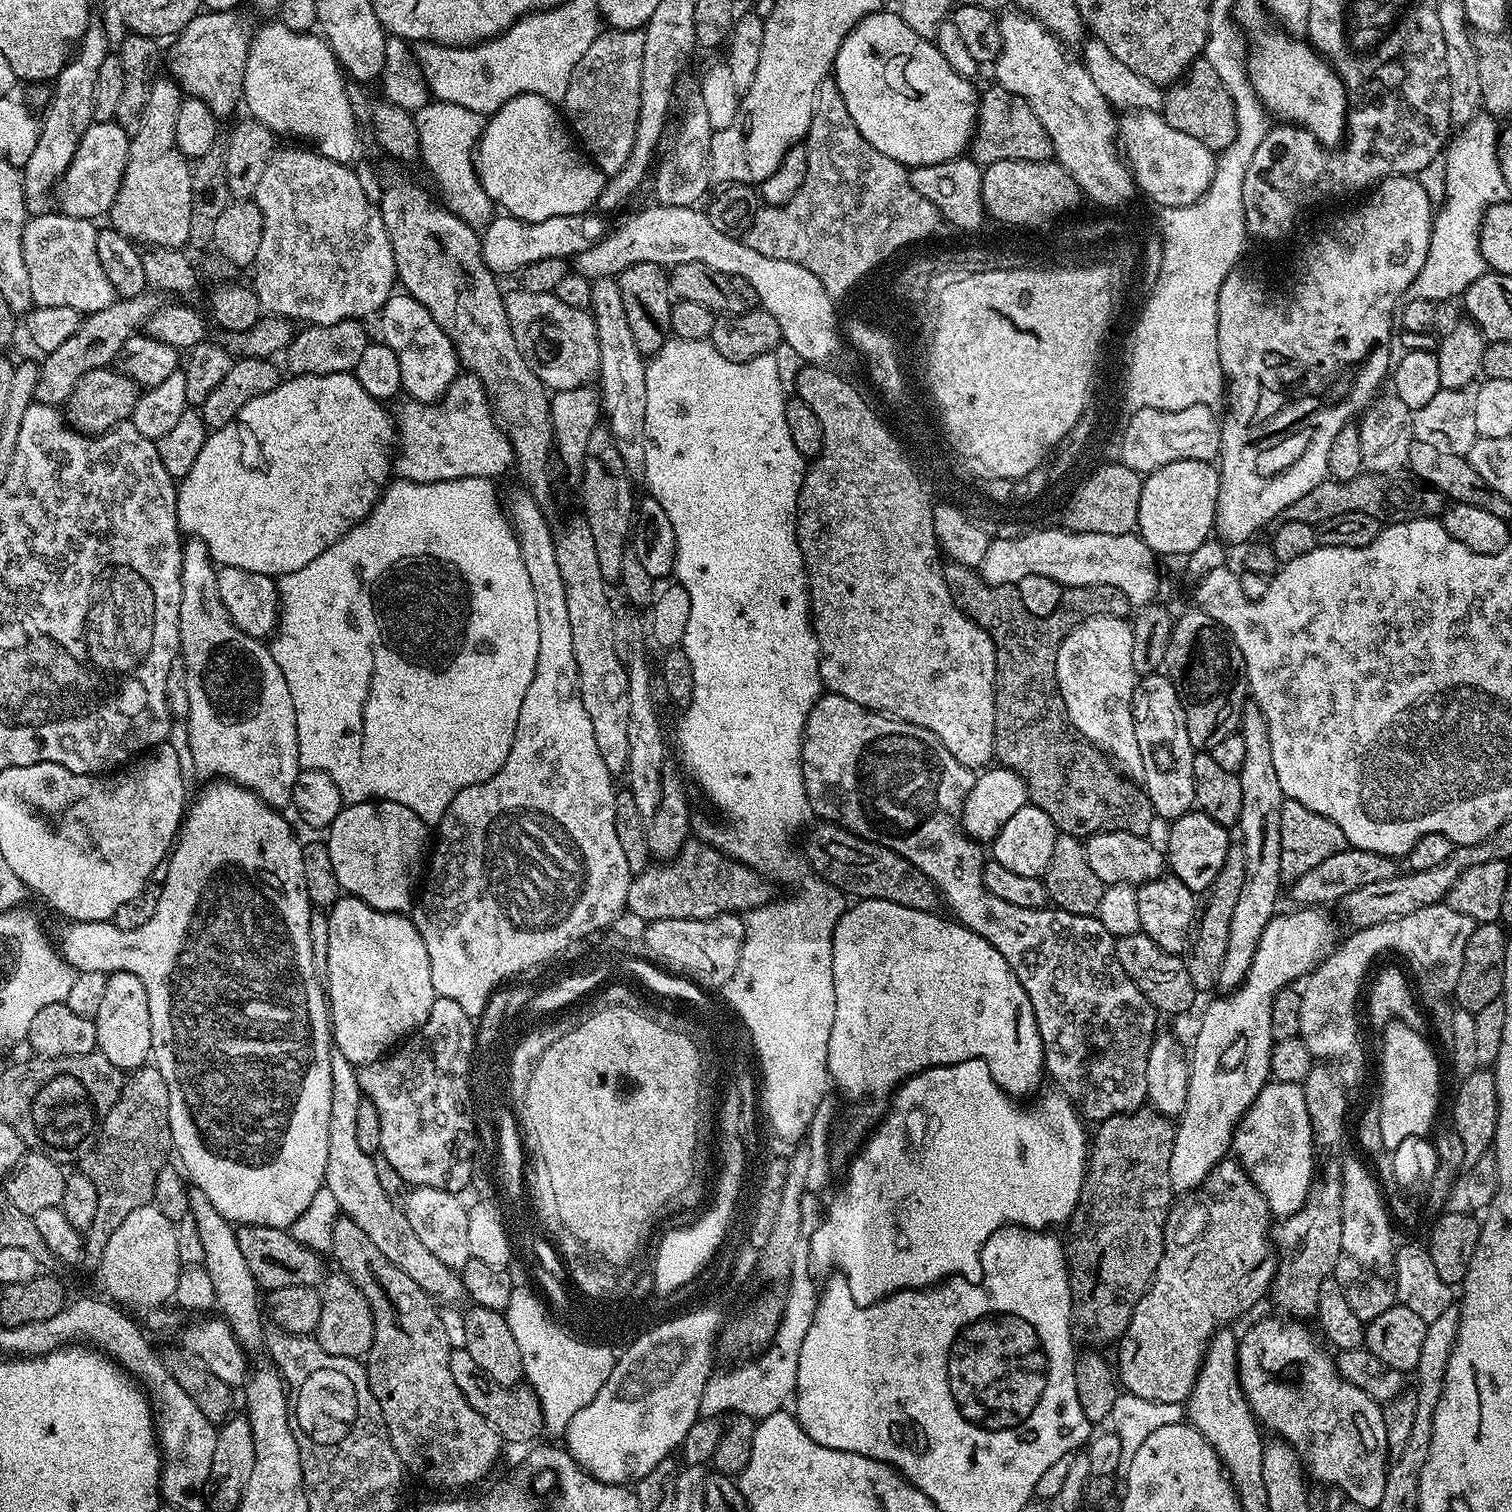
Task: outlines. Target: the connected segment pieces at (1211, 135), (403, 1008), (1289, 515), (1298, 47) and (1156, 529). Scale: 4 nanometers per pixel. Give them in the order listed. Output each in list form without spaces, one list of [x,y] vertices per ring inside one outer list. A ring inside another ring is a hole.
[[[1198,66],[1198,70],[1193,70],[1191,74],[1185,74],[1188,81],[1186,86],[1177,88],[1170,94],[1170,98],[1164,98],[1162,115],[1168,125],[1173,126],[1174,130],[1179,130],[1182,134],[1188,134],[1192,138],[1197,138],[1204,146],[1219,154],[1228,149],[1237,136],[1237,116],[1233,104],[1228,102],[1222,86],[1218,84],[1214,72],[1208,66]]]
[[[341,895],[327,918],[330,954],[326,999],[332,1043],[350,1064],[363,1066],[391,1053],[426,1022],[437,997],[430,978],[430,954],[426,954],[426,942],[407,915],[380,912],[357,896]]]
[[[1369,472],[1350,478],[1348,481],[1326,478],[1310,490],[1310,494],[1302,494],[1298,502],[1293,502],[1291,506],[1286,506],[1280,511],[1279,519],[1283,522],[1306,522],[1313,526],[1319,526],[1326,522],[1326,518],[1338,518],[1338,514],[1370,514],[1370,518],[1378,518],[1388,524],[1397,524],[1407,520],[1426,520],[1436,518],[1443,513],[1446,507],[1446,497],[1444,493],[1429,487],[1411,474],[1393,474],[1390,472]]]
[[[1262,28],[1250,38],[1250,51],[1246,56],[1248,81],[1251,82],[1256,96],[1264,105],[1264,111],[1280,122],[1291,122],[1306,129],[1319,144],[1336,146],[1346,135],[1348,122],[1348,92],[1340,81],[1335,68],[1321,56],[1311,44],[1300,40],[1287,40],[1272,28]]]
[[[1206,460],[1170,462],[1145,475],[1142,481],[1136,527],[1150,551],[1161,557],[1184,558],[1213,535],[1220,489],[1220,473],[1215,463]]]

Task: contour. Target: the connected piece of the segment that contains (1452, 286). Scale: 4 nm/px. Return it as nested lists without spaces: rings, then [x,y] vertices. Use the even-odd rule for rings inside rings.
[[[1439,205],[1432,221],[1430,250],[1418,278],[1414,278],[1406,293],[1410,300],[1443,302],[1451,296],[1459,297],[1486,270],[1484,255],[1480,253],[1480,224],[1474,218],[1456,218],[1454,208]]]

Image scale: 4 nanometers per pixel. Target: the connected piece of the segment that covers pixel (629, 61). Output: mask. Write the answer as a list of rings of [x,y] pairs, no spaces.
[[[601,31],[594,38],[594,46],[590,46],[590,50],[582,54],[578,66],[574,66],[570,86],[566,86],[563,115],[583,151],[608,178],[624,169],[636,142],[636,127],[640,121],[643,49],[643,31]]]

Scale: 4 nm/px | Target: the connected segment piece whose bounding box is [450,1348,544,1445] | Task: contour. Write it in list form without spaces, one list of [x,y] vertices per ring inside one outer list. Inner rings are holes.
[[[453,1348],[450,1354],[450,1374],[457,1384],[458,1390],[490,1422],[490,1426],[496,1428],[501,1441],[512,1444],[531,1445],[536,1435],[544,1432],[544,1419],[542,1418],[542,1406],[538,1402],[536,1393],[528,1386],[490,1386],[489,1381],[483,1375],[478,1374],[474,1358],[465,1348]]]

